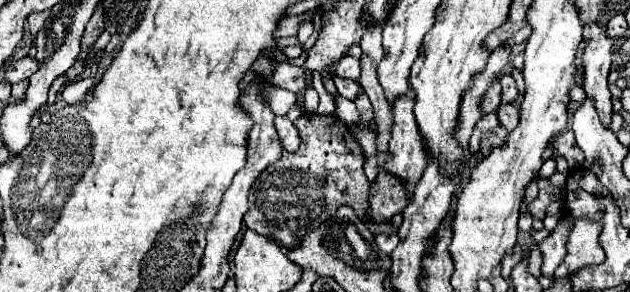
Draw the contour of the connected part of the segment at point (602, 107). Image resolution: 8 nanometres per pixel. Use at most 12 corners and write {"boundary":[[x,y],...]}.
{"boundary":[[607,27],[583,29],[583,91],[605,127],[613,105],[607,89],[613,43]]}

